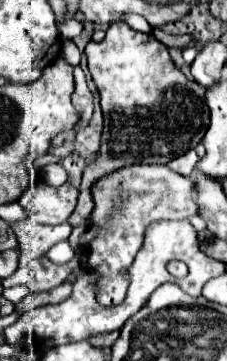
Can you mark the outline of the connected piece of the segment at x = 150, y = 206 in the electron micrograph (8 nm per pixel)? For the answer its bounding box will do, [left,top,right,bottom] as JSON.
[86,164,198,306]

